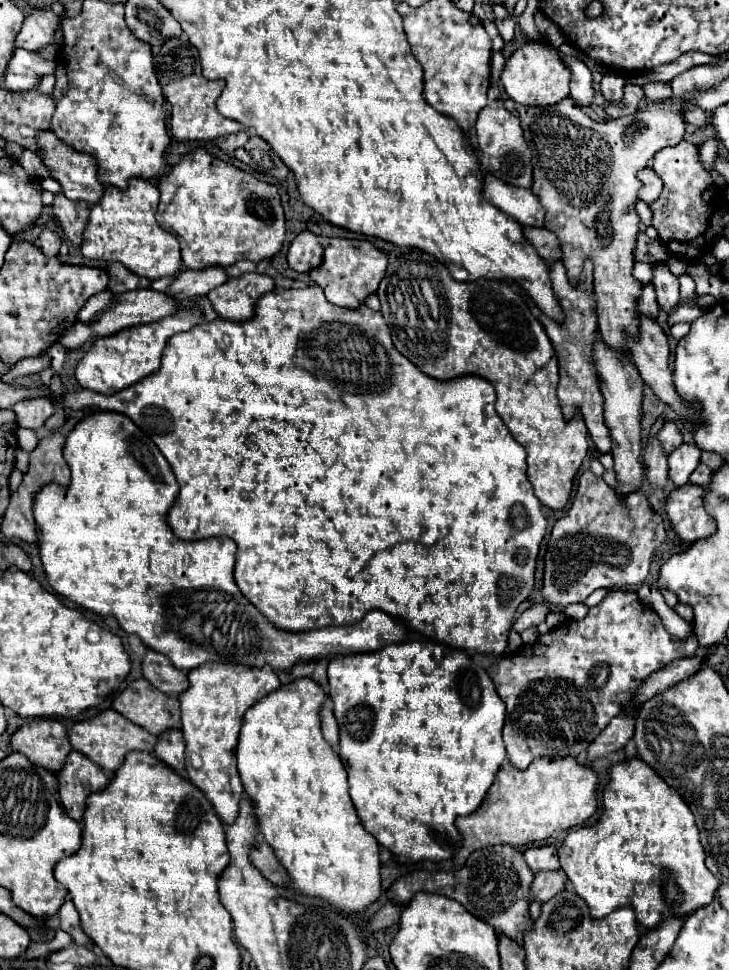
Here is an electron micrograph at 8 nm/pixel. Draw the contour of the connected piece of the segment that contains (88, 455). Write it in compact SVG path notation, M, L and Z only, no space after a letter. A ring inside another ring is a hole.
M96 411L92 415L86 415L84 419L80 419L74 429L68 433L66 437L66 445L64 445L64 459L70 465L72 471L72 481L68 487L60 487L56 483L48 483L44 485L36 497L34 497L34 519L36 519L36 529L38 529L38 547L40 547L40 559L48 577L48 583L52 585L52 589L60 595L64 595L66 599L82 605L84 609L96 611L100 615L114 615L120 623L120 627L126 633L136 633L144 645L152 647L158 653L164 653L174 667L182 669L182 671L190 671L206 661L220 661L220 663L242 663L242 665L250 665L250 667L262 667L262 665L270 665L274 671L282 671L282 669L290 669L296 661L300 659L320 659L320 657L332 657L332 655L346 655L346 653L362 653L362 651L374 651L374 649L382 649L382 645L390 645L390 643L402 643L402 637L408 633L408 627L404 621L398 621L396 617L384 613L384 611L370 611L362 621L358 621L356 625L346 625L346 627L326 627L326 629L318 629L318 631L306 631L306 633L288 633L288 631L280 631L274 629L272 623L268 623L254 605L250 605L244 595L240 593L240 589L234 583L234 555L236 555L236 543L228 537L218 537L218 539L200 539L200 541L182 541L176 539L172 529L168 529L166 523L166 513L170 509L170 505L176 501L178 497L178 481L174 477L174 471L170 469L168 461L164 459L164 455L160 453L160 449L154 445L154 441L150 437L144 435L144 431L126 415L116 413L116 411Z

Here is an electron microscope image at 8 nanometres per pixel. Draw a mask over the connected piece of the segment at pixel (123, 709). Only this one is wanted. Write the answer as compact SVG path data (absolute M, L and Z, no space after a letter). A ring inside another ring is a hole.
M146 679L132 681L114 699L112 709L154 735L160 735L172 727L180 727L178 697L154 689Z

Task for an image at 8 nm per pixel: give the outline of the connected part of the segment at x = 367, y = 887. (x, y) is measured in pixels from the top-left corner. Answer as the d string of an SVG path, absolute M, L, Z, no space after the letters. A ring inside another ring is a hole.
M310 677L294 679L292 683L280 685L276 691L256 701L244 713L236 759L244 793L254 801L258 809L256 817L260 823L260 831L290 873L290 887L312 897L322 897L344 913L354 913L366 909L372 901L380 897L378 841L362 827L356 807L348 795L344 763L322 737L320 709L324 701L324 687L320 687Z

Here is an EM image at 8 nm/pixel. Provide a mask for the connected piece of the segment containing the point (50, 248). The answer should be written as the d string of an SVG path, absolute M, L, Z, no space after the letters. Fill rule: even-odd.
M44 229L38 237L38 245L40 245L40 251L46 255L46 257L56 257L58 251L60 251L60 245L62 245L62 239L56 231L50 231L50 229Z

